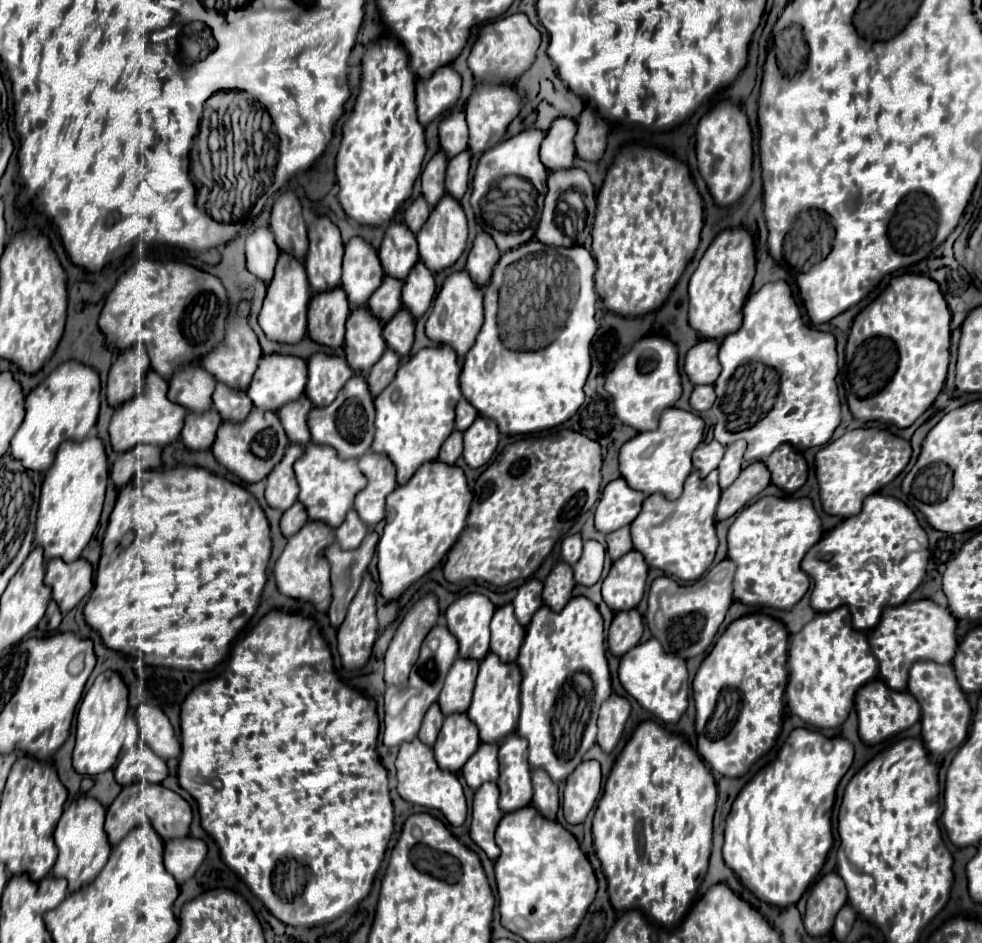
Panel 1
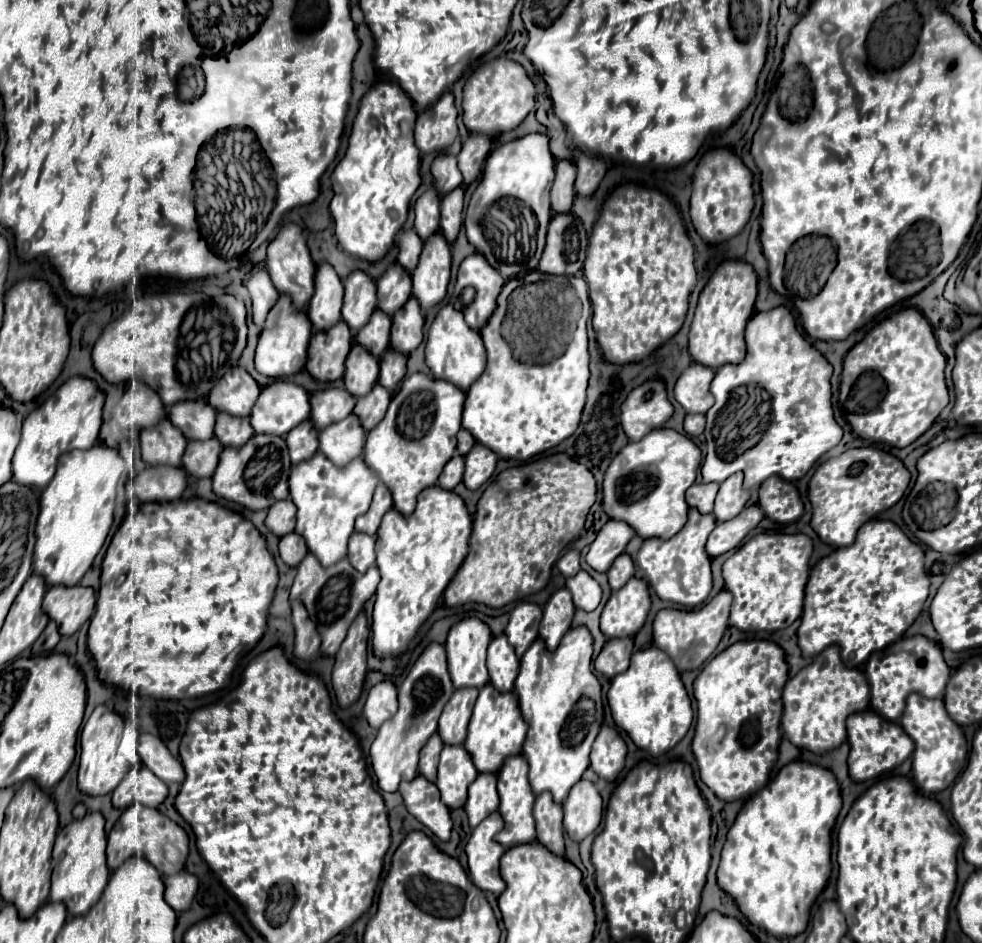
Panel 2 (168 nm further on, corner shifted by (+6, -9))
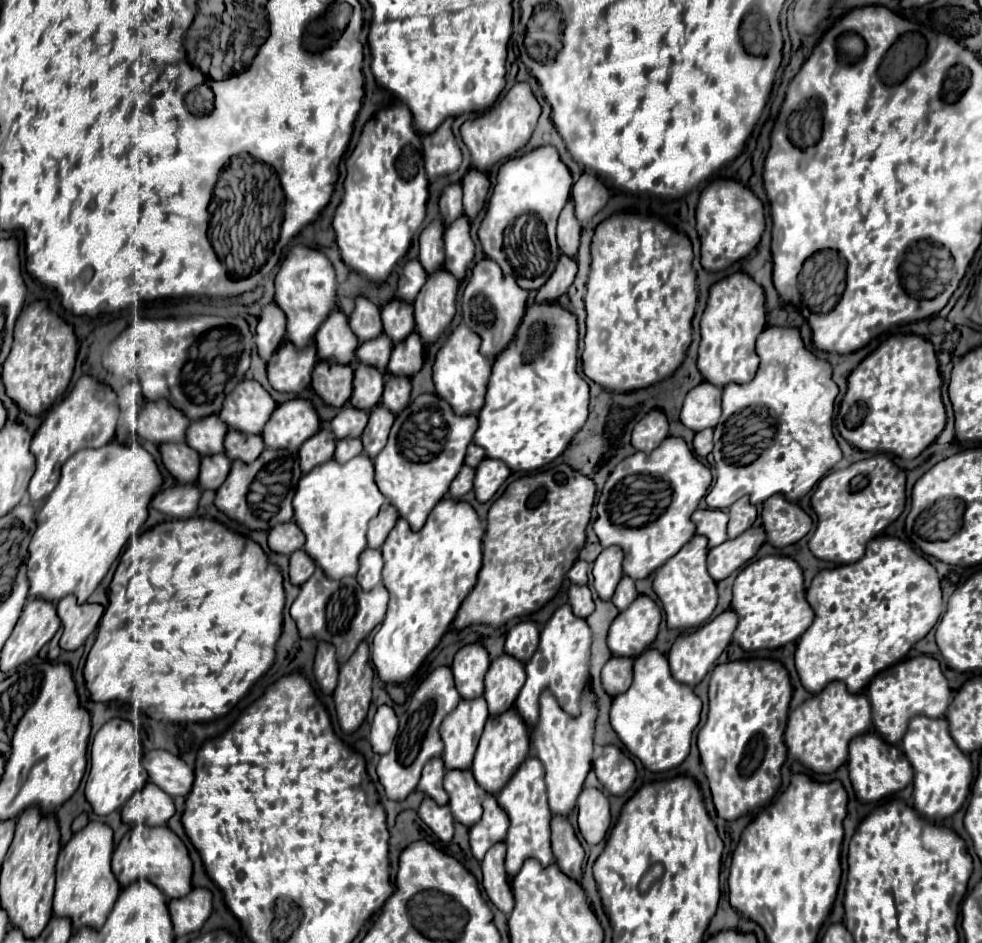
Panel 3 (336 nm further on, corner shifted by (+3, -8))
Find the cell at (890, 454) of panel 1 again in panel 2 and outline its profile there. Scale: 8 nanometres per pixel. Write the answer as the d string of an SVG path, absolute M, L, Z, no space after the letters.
M861 447L829 459L817 467L809 481L809 501L813 505L811 527L819 539L831 547L847 547L855 541L863 523L875 519L881 511L893 507L909 485L905 465L883 449Z

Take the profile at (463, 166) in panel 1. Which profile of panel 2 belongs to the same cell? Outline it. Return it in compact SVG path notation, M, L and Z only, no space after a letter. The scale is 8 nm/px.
M455 189L441 199L441 235L453 245L463 223L463 189Z

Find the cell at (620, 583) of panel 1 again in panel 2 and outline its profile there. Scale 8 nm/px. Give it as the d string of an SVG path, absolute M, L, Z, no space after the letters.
M631 579L623 589L611 595L601 615L601 631L607 639L635 637L645 625L651 609L647 583Z

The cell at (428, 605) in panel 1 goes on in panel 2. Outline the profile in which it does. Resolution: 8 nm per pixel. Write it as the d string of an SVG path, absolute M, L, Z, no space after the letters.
M383 681L369 691L369 697L365 701L365 717L373 729L379 729L379 725L389 721L395 715L395 709L397 689L389 681Z

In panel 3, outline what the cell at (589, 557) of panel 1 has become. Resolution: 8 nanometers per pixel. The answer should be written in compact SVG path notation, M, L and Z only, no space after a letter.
M572 584L570 590L568 590L568 602L572 606L572 612L580 618L586 618L594 612L594 598L592 598L592 592L586 584Z

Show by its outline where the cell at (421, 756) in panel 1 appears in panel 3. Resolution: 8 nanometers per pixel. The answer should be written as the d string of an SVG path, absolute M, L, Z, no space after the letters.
M424 796L422 802L420 802L420 808L418 808L418 816L442 842L448 844L452 840L452 836L454 836L454 816L452 816L448 806L440 806L430 796Z

